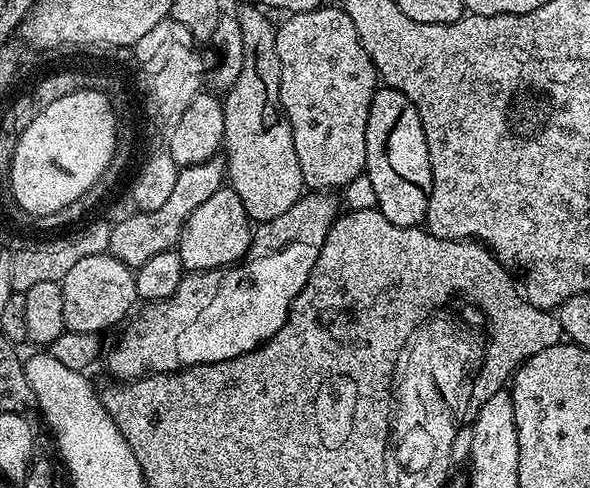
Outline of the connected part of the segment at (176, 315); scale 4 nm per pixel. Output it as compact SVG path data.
M219 270L187 272L170 297L139 306L127 320L108 357L105 356L109 371L118 377L117 380L135 381L147 374L171 374L179 370L175 342L179 334L183 334L199 313L210 305L223 280Z

